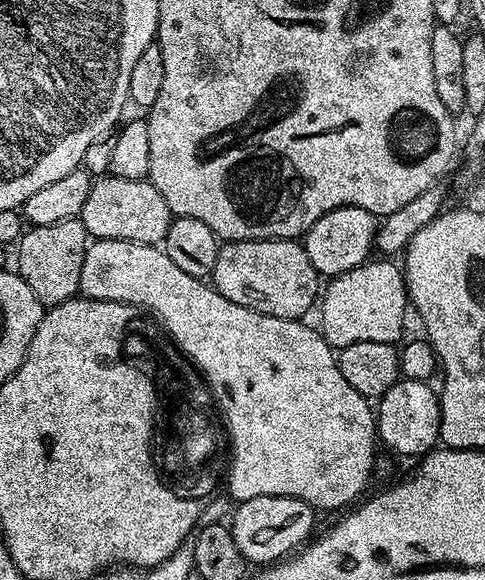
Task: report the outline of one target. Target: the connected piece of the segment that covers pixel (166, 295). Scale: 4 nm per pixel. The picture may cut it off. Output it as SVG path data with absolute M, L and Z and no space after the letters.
M93 239L89 243L86 258L82 258L82 282L79 295L88 296L92 300L136 304L162 321L162 327L170 337L171 343L191 361L195 371L200 373L204 383L208 385L213 401L218 408L220 404L221 410L224 411L222 420L226 425L226 435L230 441L230 467L226 472L226 492L233 501L239 502L259 496L293 496L306 502L313 510L321 510L320 508L342 508L348 503L351 505L357 499L357 497L355 498L356 491L367 482L368 475L371 477L374 472L374 455L372 456L374 432L370 427L370 400L369 397L358 394L358 390L354 390L354 386L350 386L350 382L346 382L346 378L342 378L337 353L326 343L323 332L317 330L313 325L312 329L310 325L304 324L308 322L303 319L287 320L286 318L264 316L261 312L255 312L246 306L232 304L222 293L205 283L201 277L191 276L183 270L178 270L178 266L174 266L174 262L170 262L170 258L164 253L163 247L154 244L139 244L129 240Z

